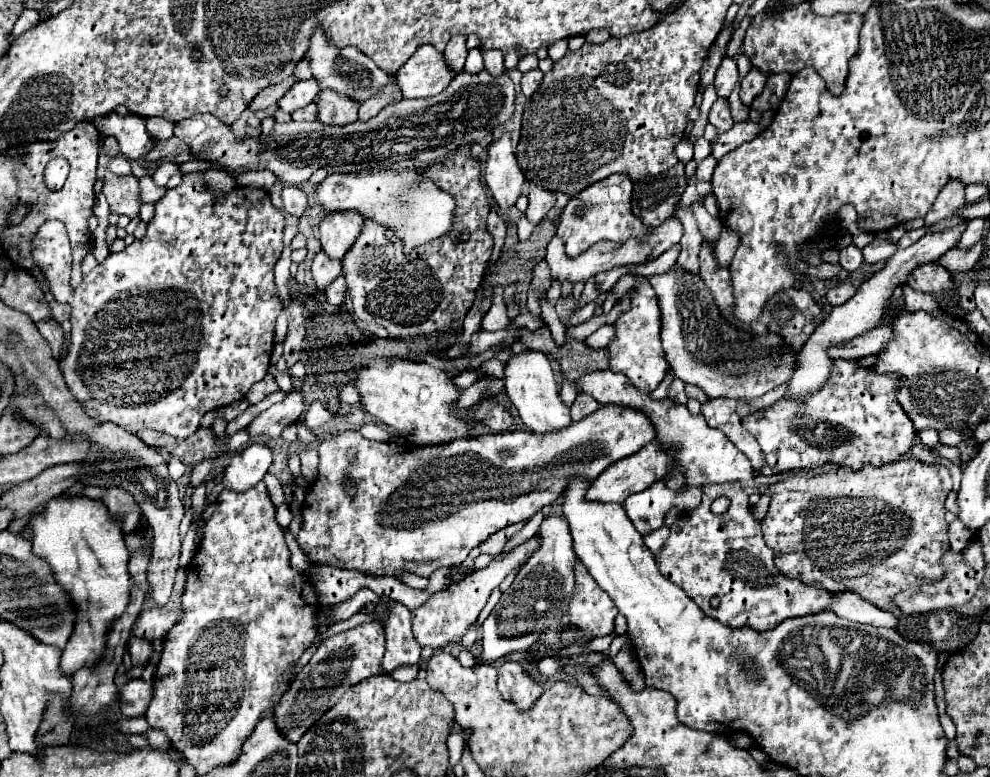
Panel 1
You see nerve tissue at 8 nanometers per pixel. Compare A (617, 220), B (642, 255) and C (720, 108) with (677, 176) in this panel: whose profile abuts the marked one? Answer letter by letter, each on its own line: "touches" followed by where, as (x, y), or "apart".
A: touches (631, 209)
B: touches (662, 221)
C: apart

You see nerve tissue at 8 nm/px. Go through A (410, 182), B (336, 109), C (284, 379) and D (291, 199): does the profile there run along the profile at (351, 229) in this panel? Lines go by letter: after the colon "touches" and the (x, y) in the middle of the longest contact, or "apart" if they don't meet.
A: touches (348, 210)
B: apart
C: apart
D: apart

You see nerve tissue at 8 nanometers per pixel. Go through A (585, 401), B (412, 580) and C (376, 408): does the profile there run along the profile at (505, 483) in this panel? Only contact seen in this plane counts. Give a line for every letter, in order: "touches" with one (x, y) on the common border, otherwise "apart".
A: touches (587, 415)
B: touches (413, 574)
C: touches (434, 444)

